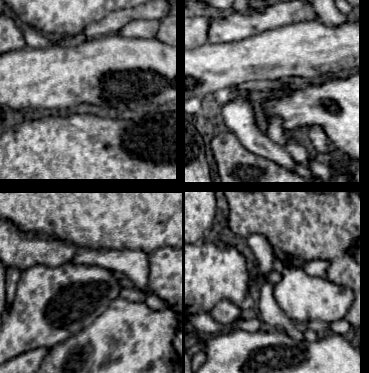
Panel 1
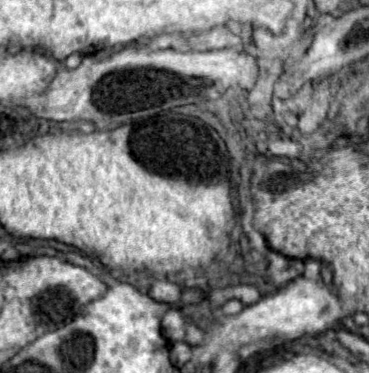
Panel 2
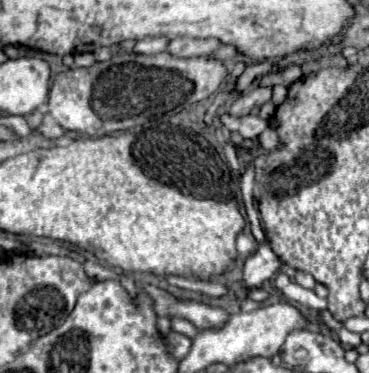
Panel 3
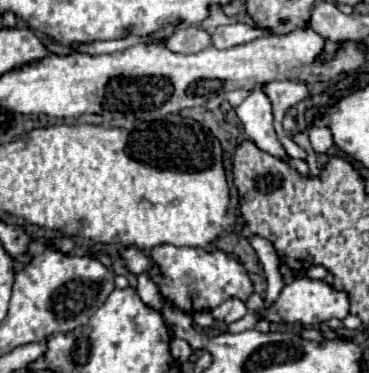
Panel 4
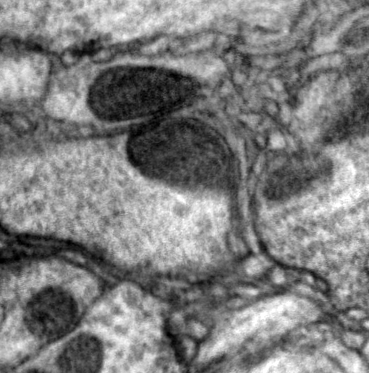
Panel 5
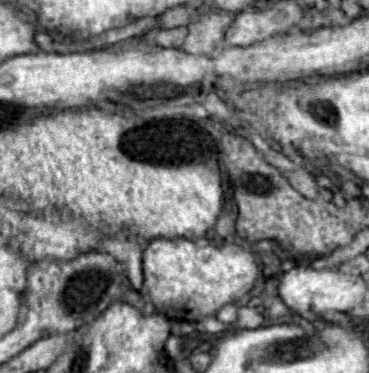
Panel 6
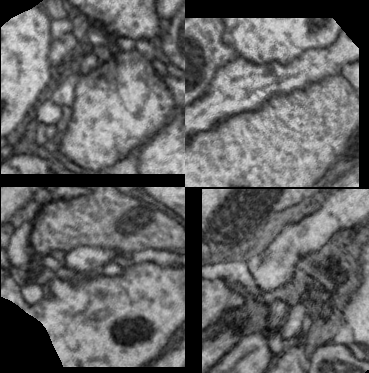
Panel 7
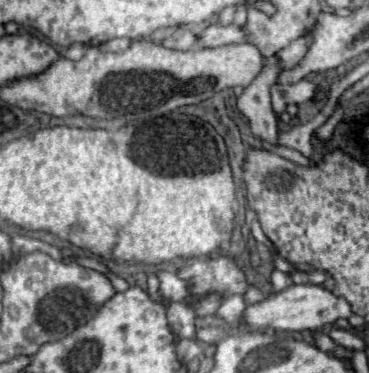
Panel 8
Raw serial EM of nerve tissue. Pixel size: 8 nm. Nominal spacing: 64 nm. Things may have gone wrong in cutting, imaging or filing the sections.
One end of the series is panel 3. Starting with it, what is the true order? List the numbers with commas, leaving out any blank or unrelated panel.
3, 5, 2, 8, 4, 1, 6, 7

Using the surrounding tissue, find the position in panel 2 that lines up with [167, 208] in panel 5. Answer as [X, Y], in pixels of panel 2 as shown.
[167, 211]

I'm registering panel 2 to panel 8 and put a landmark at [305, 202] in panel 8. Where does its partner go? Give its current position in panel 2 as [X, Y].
[299, 197]

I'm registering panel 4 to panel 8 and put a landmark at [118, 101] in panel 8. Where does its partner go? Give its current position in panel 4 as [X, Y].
[116, 103]

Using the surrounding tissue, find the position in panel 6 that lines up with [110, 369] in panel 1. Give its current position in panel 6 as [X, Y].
[107, 372]

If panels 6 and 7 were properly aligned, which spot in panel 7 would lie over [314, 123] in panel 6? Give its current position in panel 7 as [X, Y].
[124, 317]

